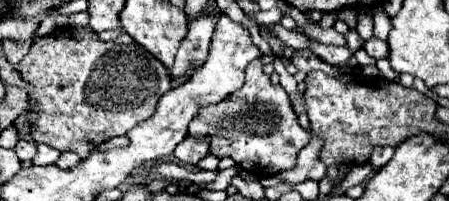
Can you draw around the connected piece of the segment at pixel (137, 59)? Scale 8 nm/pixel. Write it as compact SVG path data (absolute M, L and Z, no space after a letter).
M89 26L55 28L51 34L37 38L29 54L19 62L19 76L33 88L29 92L27 108L31 138L35 142L49 144L59 152L75 152L79 158L87 158L101 142L113 136L123 136L139 122L151 118L159 98L171 88L169 68L165 68L127 32L123 32L117 40L103 42Z

